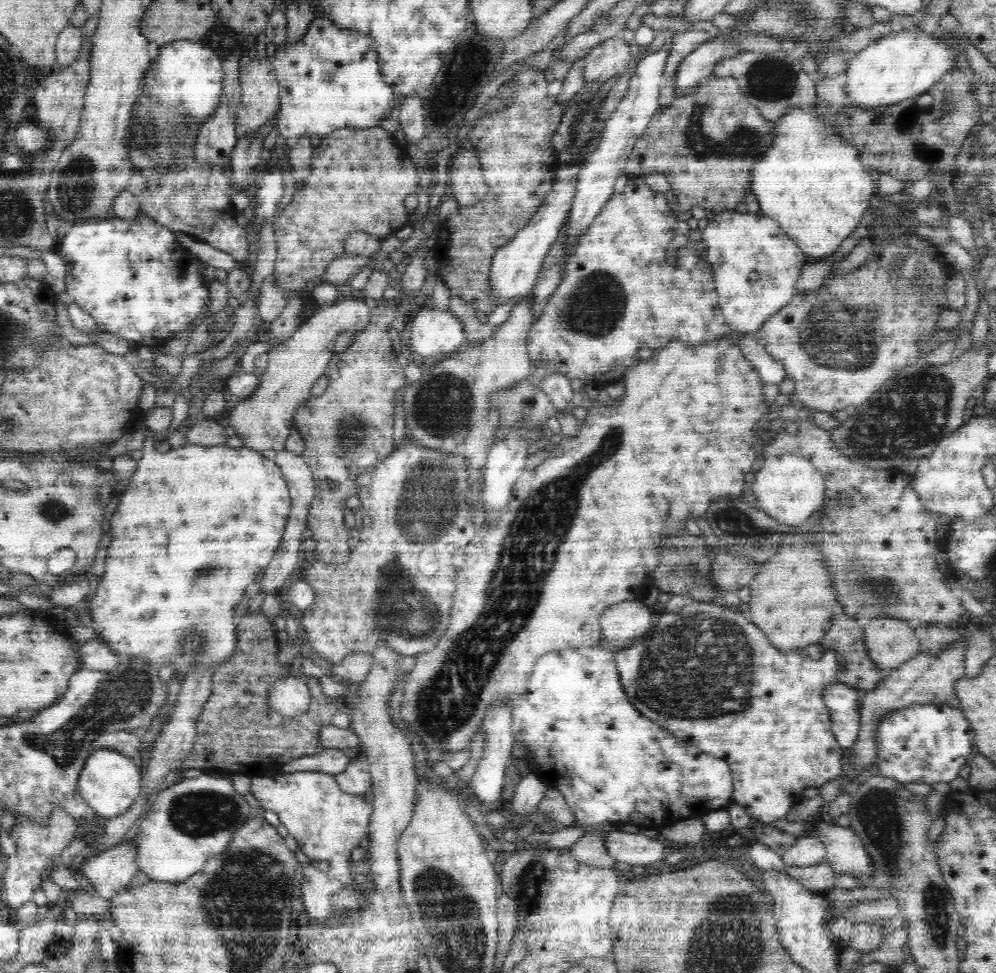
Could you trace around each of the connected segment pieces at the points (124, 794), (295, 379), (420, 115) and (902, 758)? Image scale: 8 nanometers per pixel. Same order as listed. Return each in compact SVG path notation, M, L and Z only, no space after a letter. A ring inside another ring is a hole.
M93 749L81 770L77 789L88 806L104 821L132 808L141 791L140 773L140 766L136 765L135 759L124 756L124 753L116 749Z
M360 299L334 301L328 307L320 307L300 325L290 338L268 351L268 365L260 375L258 388L247 398L239 399L234 410L228 413L230 424L242 438L246 447L256 450L283 450L292 419L299 404L312 395L310 389L318 378L325 375L334 352L334 340L340 334L362 332L371 320L372 302Z
M405 96L400 106L400 125L406 136L407 145L418 143L428 136L424 119L423 96Z
M911 704L910 707L887 715L876 728L878 760L875 772L901 783L940 784L958 778L962 766L973 756L974 732L964 714L946 704Z

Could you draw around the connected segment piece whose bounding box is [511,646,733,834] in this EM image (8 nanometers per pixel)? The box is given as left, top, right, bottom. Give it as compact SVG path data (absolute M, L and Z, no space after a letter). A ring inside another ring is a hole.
M600 646L566 648L540 656L532 669L526 690L522 694L518 694L518 698L514 699L511 707L512 734L515 742L525 746L527 754L524 758L533 764L530 774L536 775L540 780L544 780L548 787L556 786L558 788L558 792L562 793L570 810L572 810L574 826L590 826L605 822L615 826L631 823L638 825L640 832L653 834L661 832L673 824L682 822L682 820L688 820L688 818L694 818L694 816L706 816L709 812L718 810L722 806L728 806L732 802L733 776L731 767L725 759L706 754L697 746L676 738L670 731L660 727L656 722L648 720L638 712L626 696L626 691L621 685L615 654L600 648Z

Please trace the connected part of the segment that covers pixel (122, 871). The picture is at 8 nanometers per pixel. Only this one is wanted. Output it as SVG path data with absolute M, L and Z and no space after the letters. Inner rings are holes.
M130 840L98 853L81 870L83 886L94 886L92 896L110 900L118 890L129 886L131 878L138 872L136 849Z

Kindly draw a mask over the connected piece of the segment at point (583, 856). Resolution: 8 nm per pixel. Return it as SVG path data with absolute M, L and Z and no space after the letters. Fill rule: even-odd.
M592 831L586 833L566 851L578 865L588 865L596 868L614 868L616 859L608 855L601 838L606 832Z

